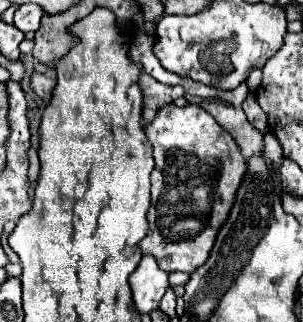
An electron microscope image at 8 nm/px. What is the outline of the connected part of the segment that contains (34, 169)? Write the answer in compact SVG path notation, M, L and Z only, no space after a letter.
M30 147L28 150L29 157L29 169L28 169L28 178L30 183L37 181L40 171L40 161L37 155L37 149Z

